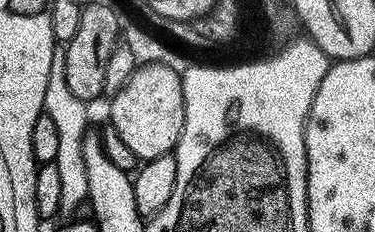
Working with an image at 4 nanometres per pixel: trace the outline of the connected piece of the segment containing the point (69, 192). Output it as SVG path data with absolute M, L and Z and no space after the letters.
M55 44L52 55L51 72L48 75L48 86L45 90L45 105L43 110L55 122L56 131L59 134L59 152L55 159L59 170L61 212L68 213L74 210L79 204L82 205L88 193L88 173L85 172L83 157L83 137L86 136L89 128L87 102L73 96L72 89L68 86L64 74L64 64L67 61L65 44Z

